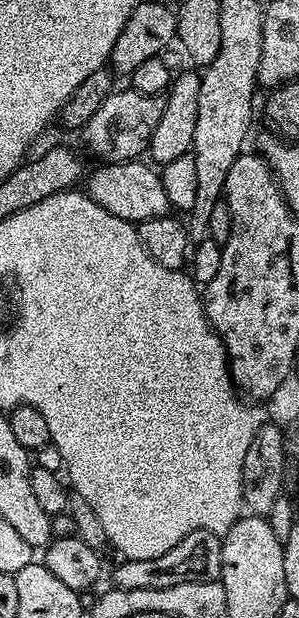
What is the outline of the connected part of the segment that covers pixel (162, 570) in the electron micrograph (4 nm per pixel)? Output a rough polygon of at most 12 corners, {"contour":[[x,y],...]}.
{"contour":[[195,530],[161,557],[122,560],[112,584],[219,581],[222,538]]}

